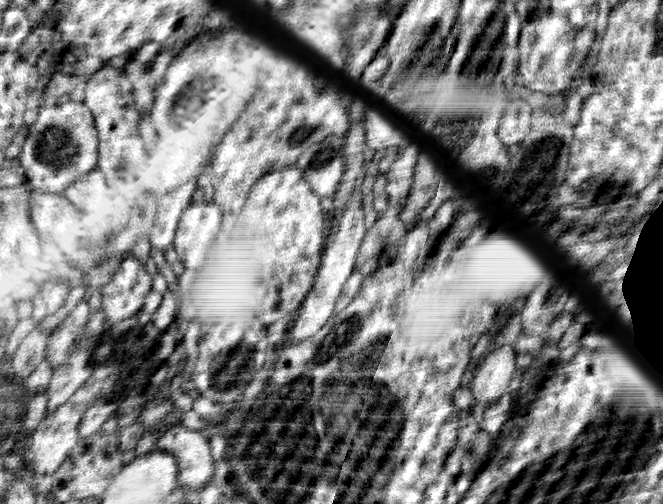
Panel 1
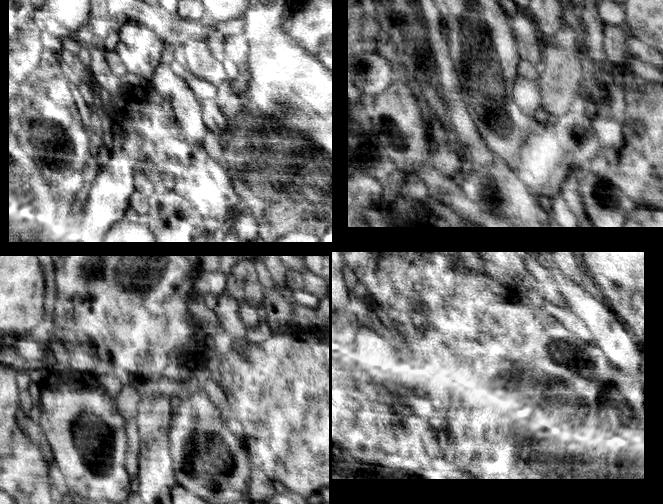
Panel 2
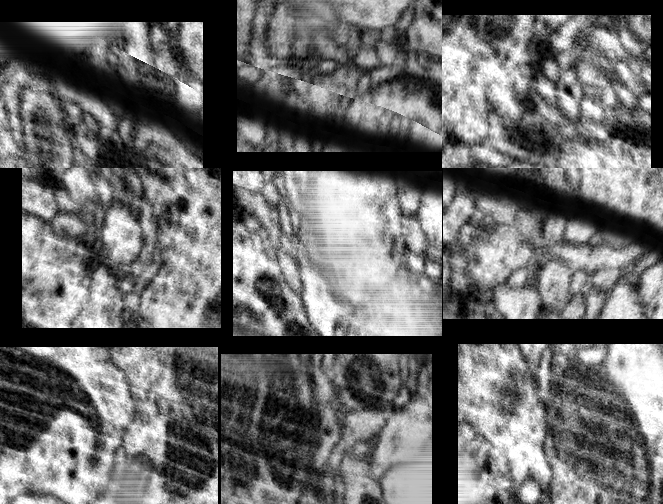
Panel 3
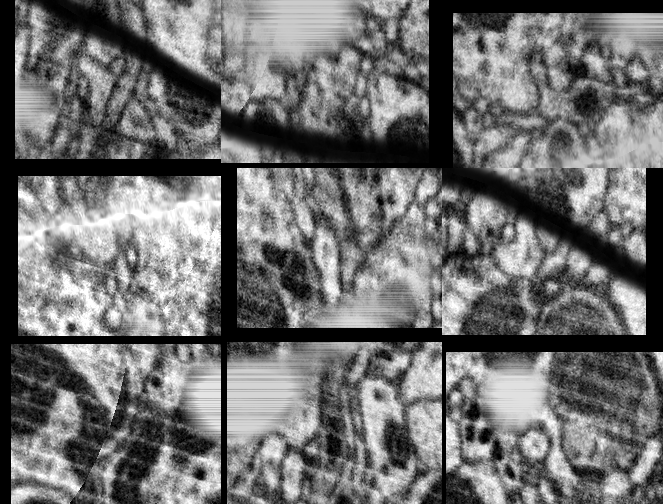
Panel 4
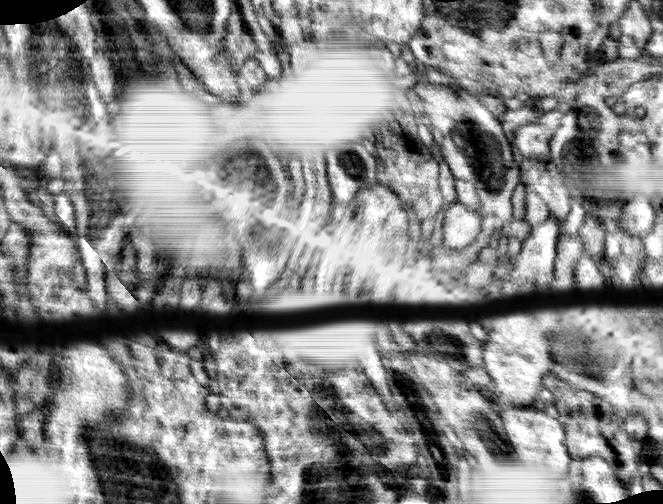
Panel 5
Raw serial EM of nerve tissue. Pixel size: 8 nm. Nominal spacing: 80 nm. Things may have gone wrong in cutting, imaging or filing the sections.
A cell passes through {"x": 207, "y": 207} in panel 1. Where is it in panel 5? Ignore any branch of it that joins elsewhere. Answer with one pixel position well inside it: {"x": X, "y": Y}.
{"x": 461, "y": 227}

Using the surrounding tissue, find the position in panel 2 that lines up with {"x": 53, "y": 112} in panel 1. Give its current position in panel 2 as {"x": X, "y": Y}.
{"x": 206, "y": 424}

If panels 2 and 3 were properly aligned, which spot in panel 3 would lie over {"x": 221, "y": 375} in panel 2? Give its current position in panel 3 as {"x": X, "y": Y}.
{"x": 551, "y": 164}

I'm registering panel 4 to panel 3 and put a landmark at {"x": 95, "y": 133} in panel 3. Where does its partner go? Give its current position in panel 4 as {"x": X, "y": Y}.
{"x": 87, "y": 99}

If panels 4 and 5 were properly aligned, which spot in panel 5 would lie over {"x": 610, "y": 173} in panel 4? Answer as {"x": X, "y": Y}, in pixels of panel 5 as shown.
{"x": 648, "y": 148}

